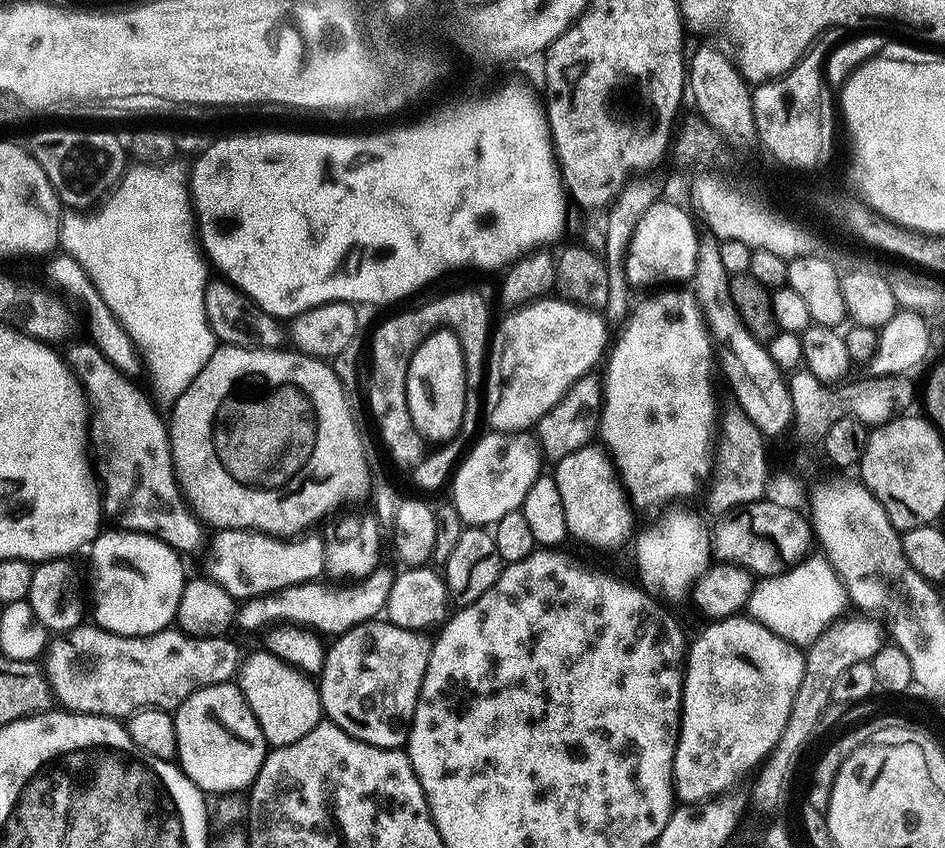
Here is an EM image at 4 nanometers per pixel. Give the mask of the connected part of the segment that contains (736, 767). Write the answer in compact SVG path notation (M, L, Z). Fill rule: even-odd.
M733 614L713 619L693 640L691 637L686 648L686 659L682 664L682 691L678 697L678 705L680 704L680 736L678 732L678 739L675 741L672 754L674 792L681 801L699 801L702 796L700 792L706 792L704 794L721 793L724 789L737 783L735 780L739 772L748 772L753 767L752 772L757 765L772 754L772 748L779 742L783 728L787 724L787 719L790 718L792 703L794 702L795 694L798 692L799 683L802 682L804 676L804 659L805 653L793 641L785 640L778 633L774 633L760 624L759 621L753 620L748 614Z

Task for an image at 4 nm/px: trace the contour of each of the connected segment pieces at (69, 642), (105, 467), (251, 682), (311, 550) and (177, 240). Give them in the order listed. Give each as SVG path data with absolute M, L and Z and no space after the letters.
M80 622L47 641L42 652L42 675L51 695L55 699L57 696L67 711L124 718L137 708L167 705L168 695L183 684L192 686L197 682L215 681L219 677L216 675L224 668L224 655L228 652L228 644L224 639L223 635L190 636L172 626L152 631L148 635L120 636L116 632L108 632L95 622Z
M87 343L82 345L80 353L70 360L70 367L76 373L76 379L80 381L80 387L84 389L94 409L90 416L90 452L94 457L95 475L102 481L103 511L107 515L109 512L112 516L120 516L121 529L154 534L179 553L185 554L184 552L194 549L199 544L202 524L178 493L170 467L165 421L162 416L160 420L159 414L152 409L153 401L147 395L144 397L128 381L129 377L110 363L107 356L101 354L95 343Z
M252 652L240 664L238 687L246 698L265 741L269 745L289 744L297 736L307 732L313 724L320 722L322 709L317 685L307 675L273 652Z
M222 528L215 533L212 545L208 548L207 575L216 584L222 585L233 600L245 602L252 597L263 596L280 591L281 588L290 588L293 584L307 584L317 579L316 571L322 568L322 552L316 549L312 540L304 538L281 538L270 536L266 532L258 532L246 528Z
M136 162L133 168L125 174L120 180L120 185L116 190L109 194L108 201L101 206L97 212L92 212L89 216L68 216L65 215L60 222L59 245L67 255L72 256L82 266L82 270L88 275L88 283L94 289L95 295L106 302L109 310L116 315L117 324L124 327L124 333L131 340L133 349L144 359L144 364L148 367L148 376L152 379L151 395L164 403L164 406L171 405L180 393L186 390L188 383L196 377L201 364L206 359L206 353L213 347L214 337L210 326L206 322L204 313L203 297L199 287L188 288L192 284L192 275L196 272L196 248L198 252L198 228L194 223L194 209L190 199L190 188L187 183L184 184L168 168L159 168L161 165L156 162Z

